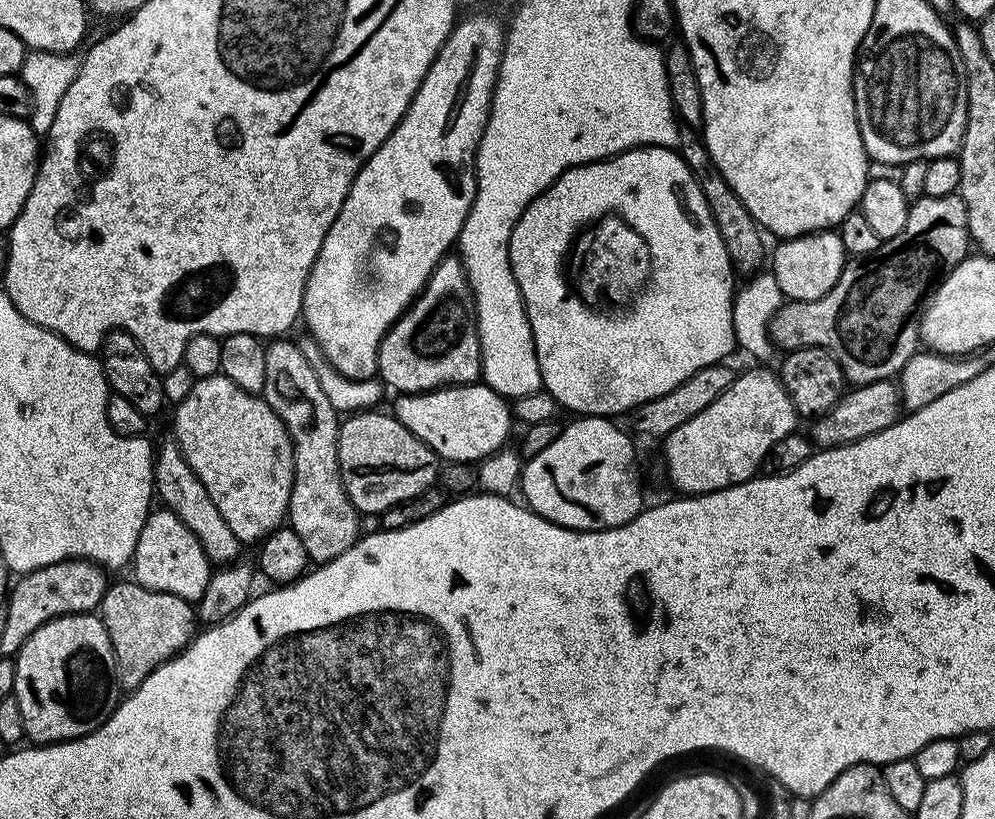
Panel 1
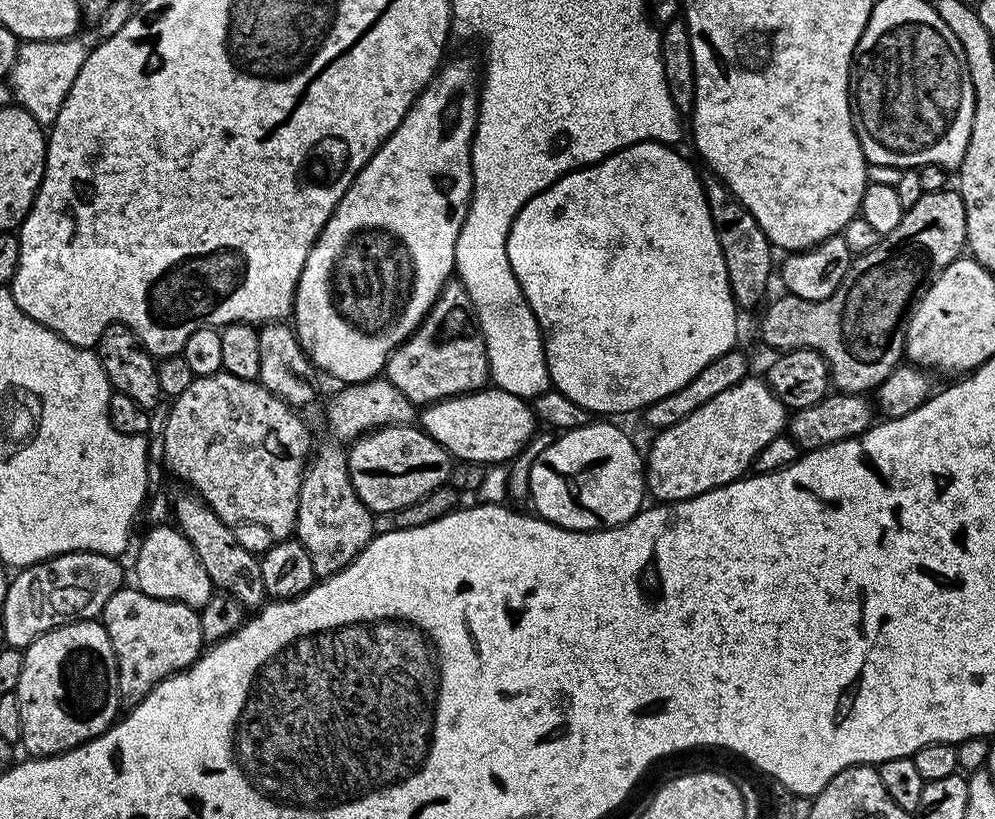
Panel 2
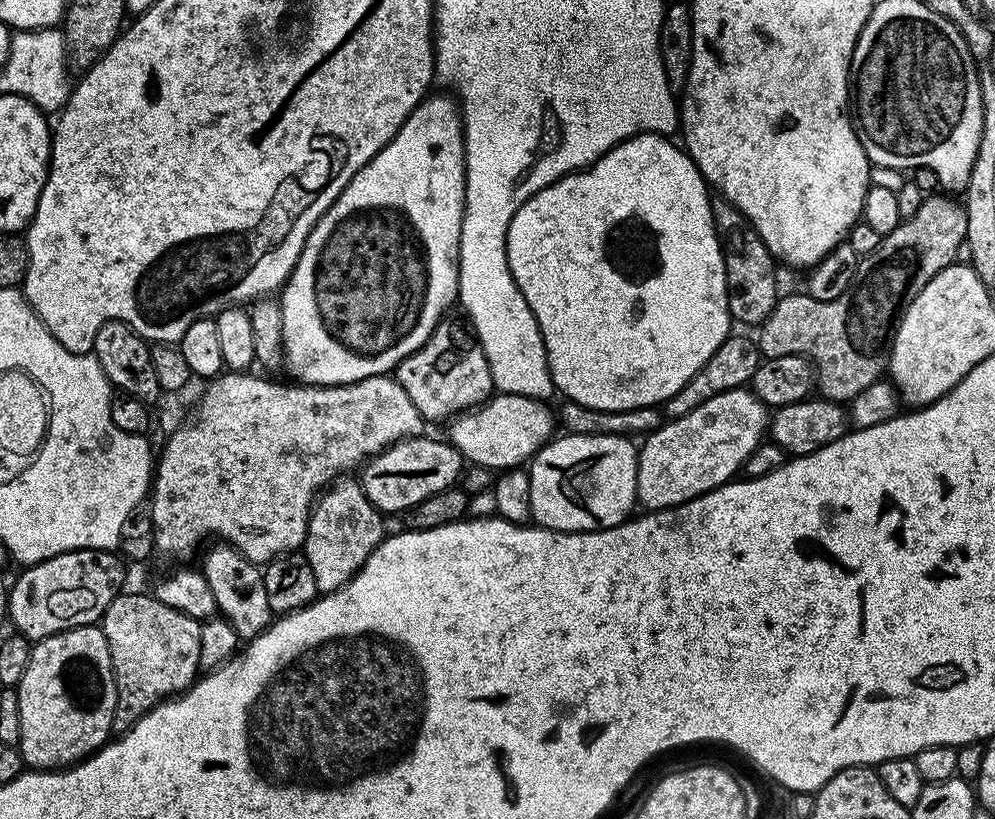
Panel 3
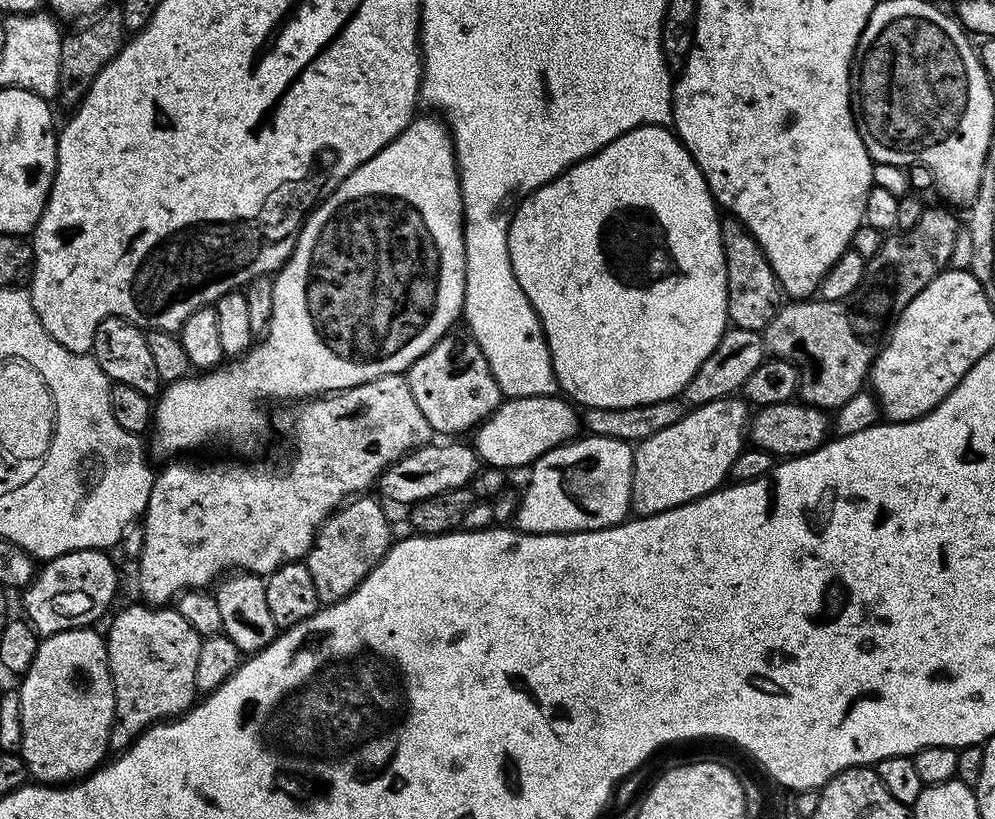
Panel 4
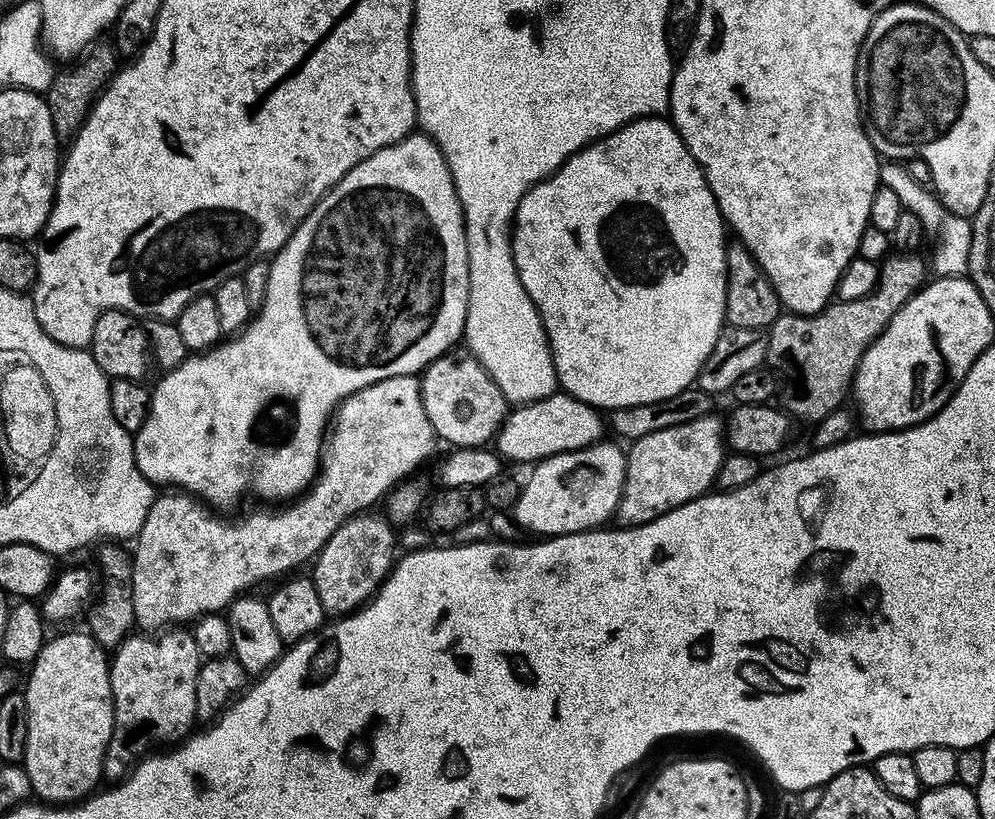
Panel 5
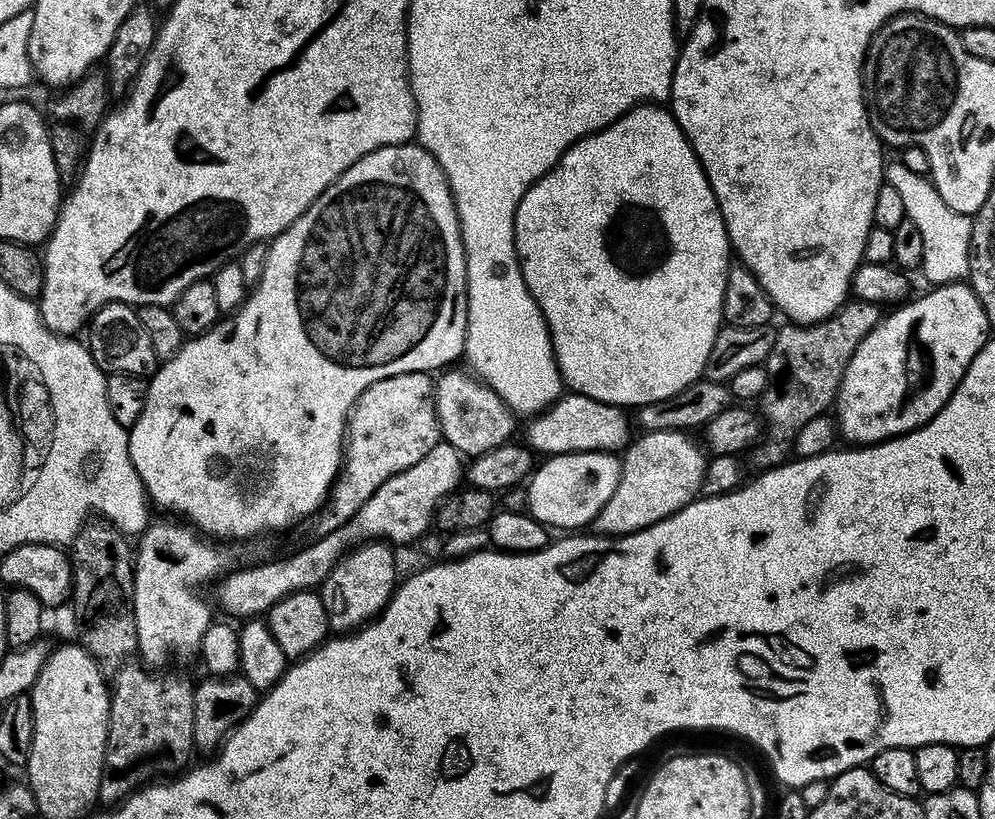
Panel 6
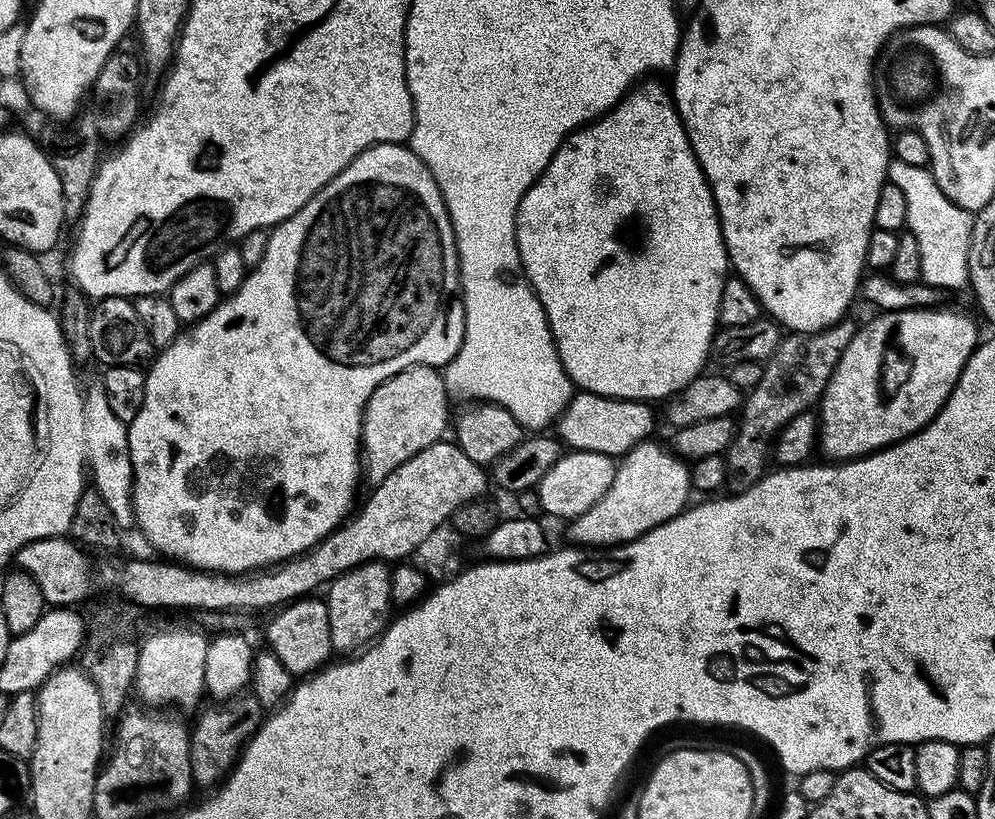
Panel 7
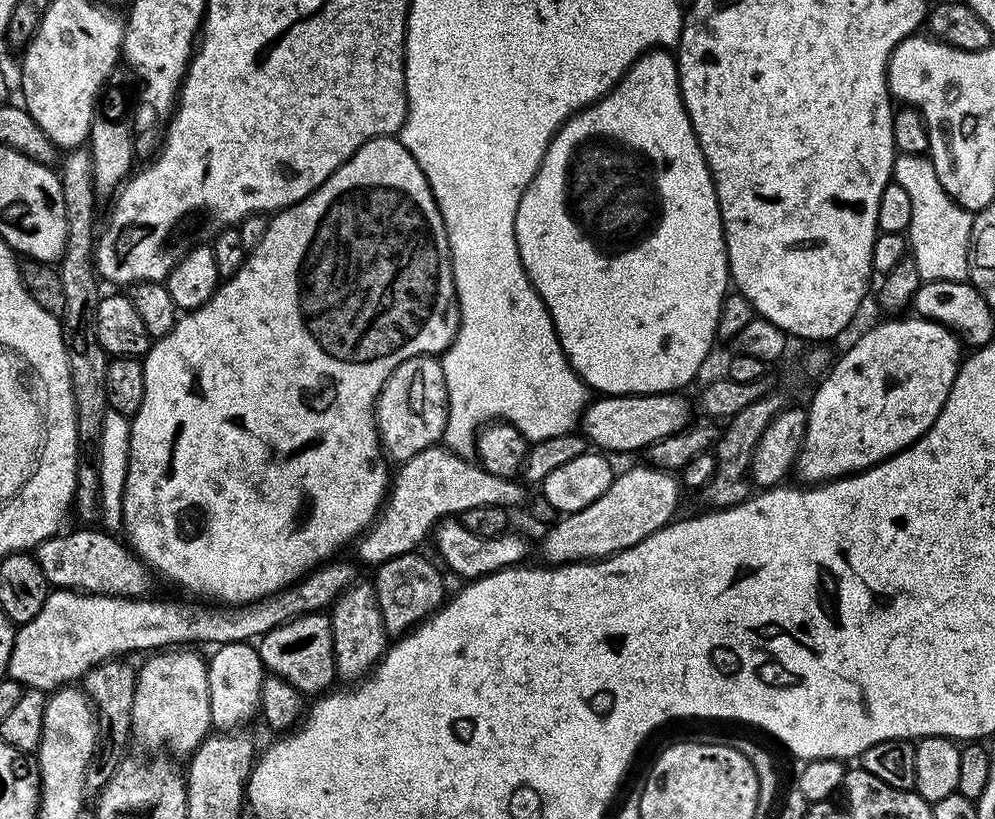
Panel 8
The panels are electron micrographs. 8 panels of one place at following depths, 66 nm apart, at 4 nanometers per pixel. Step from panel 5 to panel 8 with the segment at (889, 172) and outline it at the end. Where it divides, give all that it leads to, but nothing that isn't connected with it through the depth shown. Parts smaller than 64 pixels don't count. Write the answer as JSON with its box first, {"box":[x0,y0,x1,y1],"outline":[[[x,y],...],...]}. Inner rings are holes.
{"box":[892,153,973,281],"outline":[[[899,153],[892,167],[892,179],[910,198],[910,206],[914,209],[910,213],[910,226],[907,238],[910,245],[911,259],[916,261],[921,281],[925,280],[962,280],[967,281],[970,276],[970,249],[972,246],[973,213],[962,207],[954,198],[950,198],[948,191],[942,186],[938,178],[938,170],[934,170],[931,159],[927,155]]]}

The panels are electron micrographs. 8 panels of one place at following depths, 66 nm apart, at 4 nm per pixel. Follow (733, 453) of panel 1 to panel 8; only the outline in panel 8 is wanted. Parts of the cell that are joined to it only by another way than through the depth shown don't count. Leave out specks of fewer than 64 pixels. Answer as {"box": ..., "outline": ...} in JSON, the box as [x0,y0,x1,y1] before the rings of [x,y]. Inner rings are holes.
{"box":[540,462,682,566],"outline":[[[641,462],[637,468],[626,469],[613,479],[612,485],[597,500],[590,502],[590,506],[580,512],[561,515],[545,531],[548,533],[540,544],[543,563],[555,566],[595,562],[642,542],[642,538],[672,523],[680,504],[680,492],[682,485],[679,479],[662,468]]]}

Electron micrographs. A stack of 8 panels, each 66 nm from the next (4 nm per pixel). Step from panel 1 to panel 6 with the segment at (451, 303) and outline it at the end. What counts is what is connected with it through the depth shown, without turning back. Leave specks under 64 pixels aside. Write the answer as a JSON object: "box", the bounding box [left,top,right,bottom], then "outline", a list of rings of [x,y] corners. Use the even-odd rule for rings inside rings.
{"box":[435,366,518,458],"outline":[[[452,366],[435,377],[436,417],[443,443],[454,446],[465,458],[475,458],[509,443],[515,437],[512,435],[516,432],[518,416],[489,384],[471,371],[463,371]]]}

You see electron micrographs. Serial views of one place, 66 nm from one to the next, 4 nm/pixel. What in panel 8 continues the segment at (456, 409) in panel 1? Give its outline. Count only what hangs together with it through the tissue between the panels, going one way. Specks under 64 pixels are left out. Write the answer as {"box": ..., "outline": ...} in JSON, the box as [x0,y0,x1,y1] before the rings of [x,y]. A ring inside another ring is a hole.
{"box":[582,394,689,453],"outline":[[[680,394],[659,396],[606,396],[593,399],[584,409],[582,432],[597,449],[605,453],[647,450],[662,438],[680,432],[689,423],[688,404]]]}

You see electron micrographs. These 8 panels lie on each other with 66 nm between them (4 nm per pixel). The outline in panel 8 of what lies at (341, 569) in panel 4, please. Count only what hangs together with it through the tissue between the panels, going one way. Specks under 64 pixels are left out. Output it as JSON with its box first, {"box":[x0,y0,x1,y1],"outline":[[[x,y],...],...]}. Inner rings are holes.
{"box":[330,582,386,682],"outline":[[[357,582],[338,597],[330,609],[332,641],[336,655],[336,675],[344,682],[359,682],[371,673],[386,651],[386,633],[375,587]]]}

